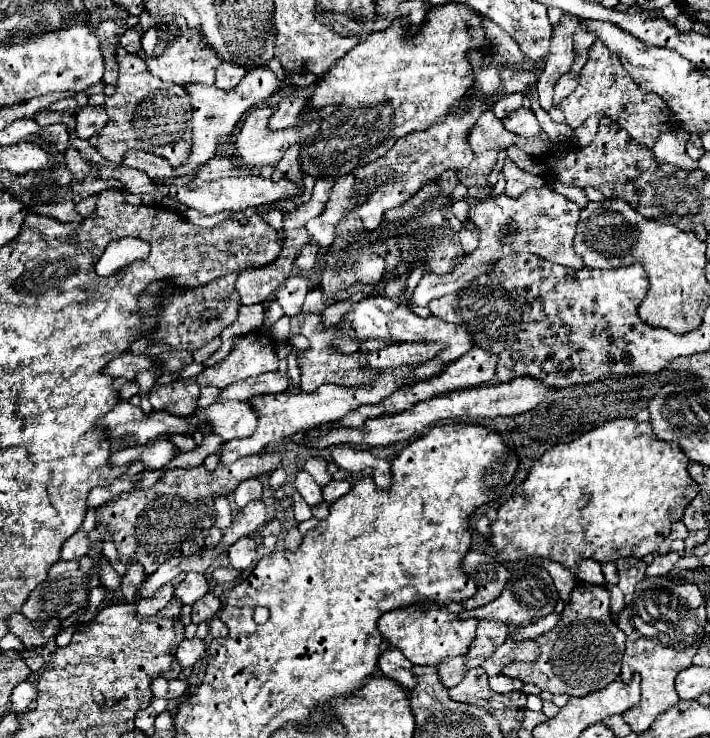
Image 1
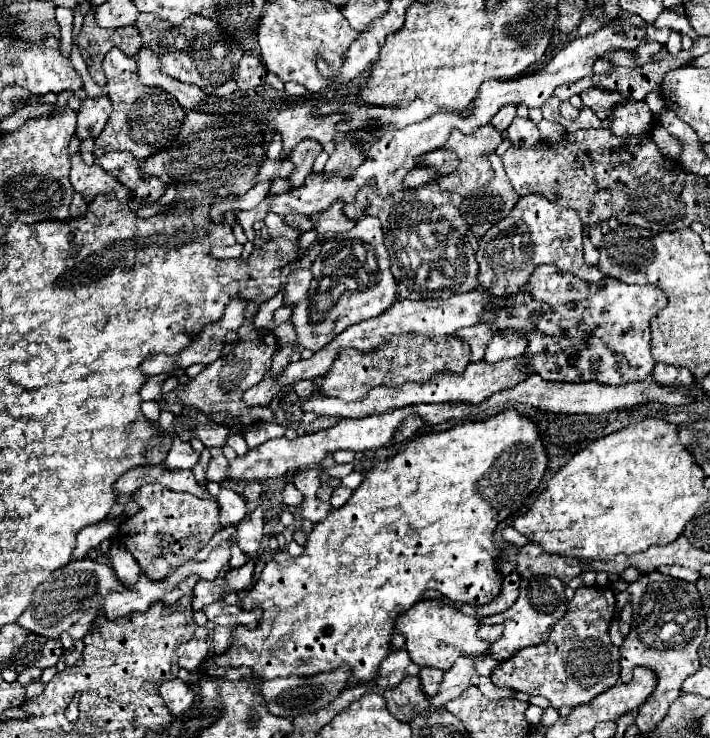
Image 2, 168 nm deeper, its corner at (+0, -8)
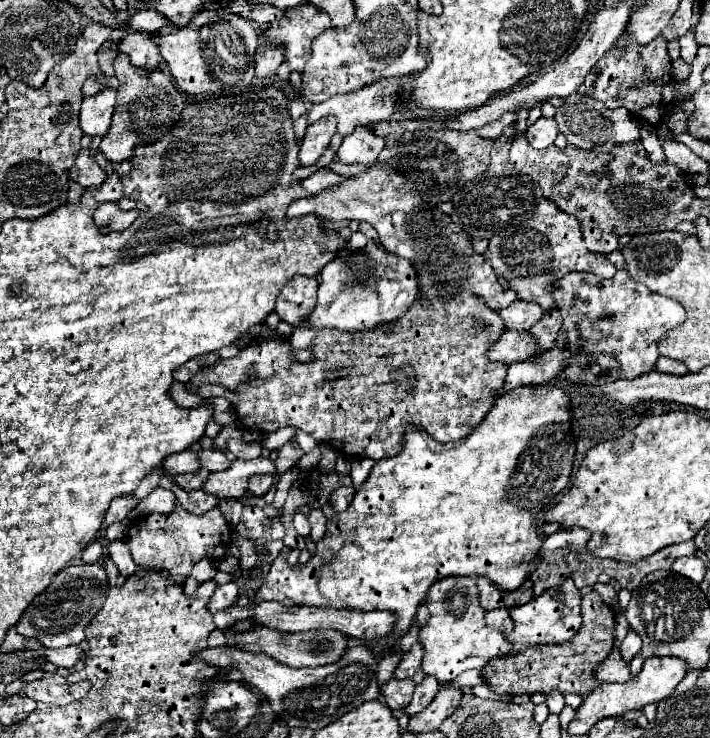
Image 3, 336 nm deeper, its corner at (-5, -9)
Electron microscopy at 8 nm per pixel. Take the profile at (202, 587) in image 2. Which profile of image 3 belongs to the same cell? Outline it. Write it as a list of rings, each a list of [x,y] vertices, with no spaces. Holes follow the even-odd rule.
[[[228,582],[228,584],[224,584],[224,586],[216,586],[216,590],[214,590],[214,594],[212,594],[210,602],[208,602],[208,610],[210,610],[212,614],[216,614],[216,612],[224,610],[226,606],[234,604],[236,598],[238,598],[238,586],[236,586],[236,584]]]

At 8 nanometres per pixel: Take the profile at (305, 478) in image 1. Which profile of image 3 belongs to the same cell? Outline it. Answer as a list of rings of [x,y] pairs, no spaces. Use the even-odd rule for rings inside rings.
[[[310,510],[308,522],[310,522],[310,528],[312,528],[310,538],[312,538],[314,542],[318,542],[318,540],[324,536],[324,526],[326,526],[326,516],[324,516],[324,512],[322,512],[322,510]]]

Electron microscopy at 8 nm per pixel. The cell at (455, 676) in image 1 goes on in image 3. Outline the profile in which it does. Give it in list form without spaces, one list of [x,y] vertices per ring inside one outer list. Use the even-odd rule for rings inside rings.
[[[426,676],[416,686],[416,690],[414,690],[414,696],[412,696],[410,704],[408,704],[408,716],[414,716],[420,710],[424,710],[432,702],[432,698],[436,696],[436,692],[438,692],[438,680],[432,678],[432,676]]]

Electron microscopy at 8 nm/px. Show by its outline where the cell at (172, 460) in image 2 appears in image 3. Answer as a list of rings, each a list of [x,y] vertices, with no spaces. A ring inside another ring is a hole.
[[[200,448],[198,450],[198,460],[204,468],[212,470],[212,472],[218,472],[218,470],[226,470],[230,466],[230,460],[226,458],[224,452],[220,450],[204,450]]]

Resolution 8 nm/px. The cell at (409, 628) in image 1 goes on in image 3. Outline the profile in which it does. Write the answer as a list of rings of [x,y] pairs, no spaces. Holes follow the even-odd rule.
[[[444,578],[436,582],[428,596],[426,606],[430,618],[420,626],[420,644],[424,646],[422,670],[438,678],[438,682],[450,682],[458,674],[470,668],[484,668],[490,660],[502,658],[512,650],[504,634],[492,630],[484,622],[484,608],[478,602],[476,578]]]

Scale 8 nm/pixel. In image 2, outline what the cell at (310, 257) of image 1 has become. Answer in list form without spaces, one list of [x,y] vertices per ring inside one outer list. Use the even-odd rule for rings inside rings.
[[[295,269],[289,273],[287,283],[283,285],[283,305],[293,307],[299,301],[303,301],[303,297],[307,297],[309,285],[311,285],[311,271],[309,269]]]

